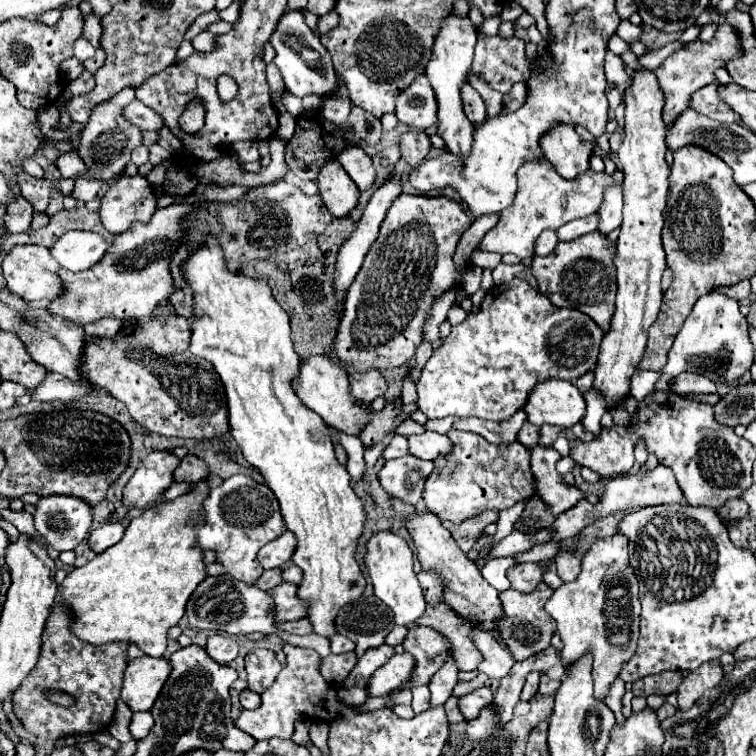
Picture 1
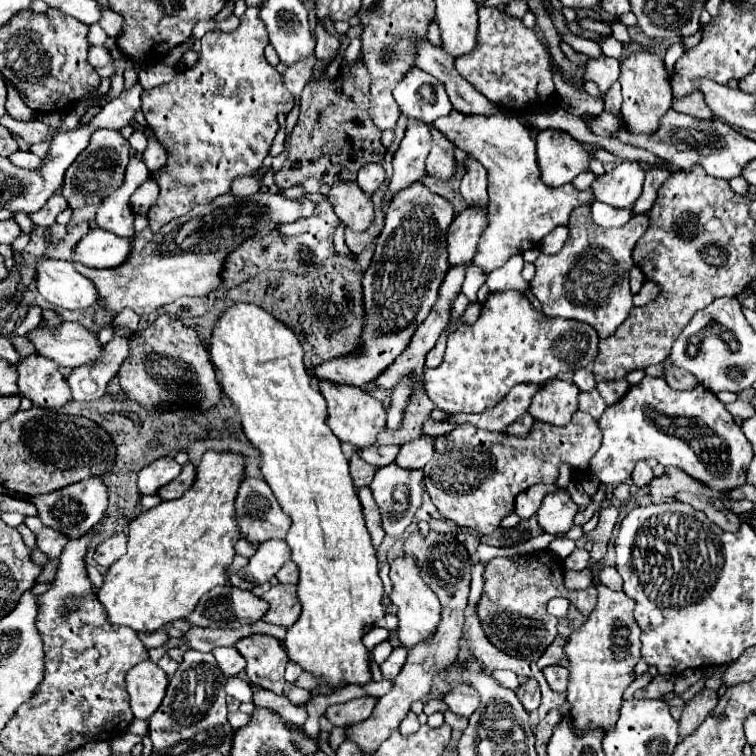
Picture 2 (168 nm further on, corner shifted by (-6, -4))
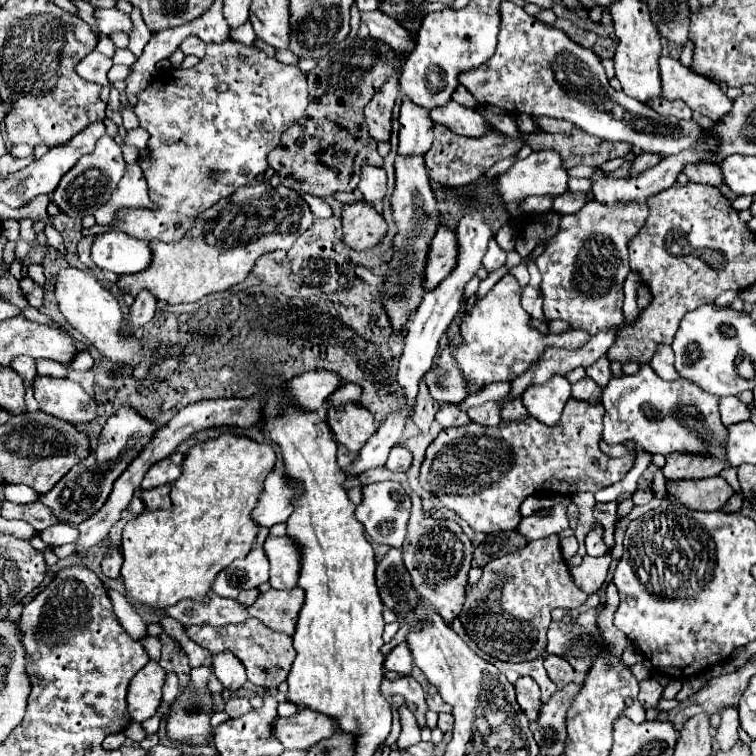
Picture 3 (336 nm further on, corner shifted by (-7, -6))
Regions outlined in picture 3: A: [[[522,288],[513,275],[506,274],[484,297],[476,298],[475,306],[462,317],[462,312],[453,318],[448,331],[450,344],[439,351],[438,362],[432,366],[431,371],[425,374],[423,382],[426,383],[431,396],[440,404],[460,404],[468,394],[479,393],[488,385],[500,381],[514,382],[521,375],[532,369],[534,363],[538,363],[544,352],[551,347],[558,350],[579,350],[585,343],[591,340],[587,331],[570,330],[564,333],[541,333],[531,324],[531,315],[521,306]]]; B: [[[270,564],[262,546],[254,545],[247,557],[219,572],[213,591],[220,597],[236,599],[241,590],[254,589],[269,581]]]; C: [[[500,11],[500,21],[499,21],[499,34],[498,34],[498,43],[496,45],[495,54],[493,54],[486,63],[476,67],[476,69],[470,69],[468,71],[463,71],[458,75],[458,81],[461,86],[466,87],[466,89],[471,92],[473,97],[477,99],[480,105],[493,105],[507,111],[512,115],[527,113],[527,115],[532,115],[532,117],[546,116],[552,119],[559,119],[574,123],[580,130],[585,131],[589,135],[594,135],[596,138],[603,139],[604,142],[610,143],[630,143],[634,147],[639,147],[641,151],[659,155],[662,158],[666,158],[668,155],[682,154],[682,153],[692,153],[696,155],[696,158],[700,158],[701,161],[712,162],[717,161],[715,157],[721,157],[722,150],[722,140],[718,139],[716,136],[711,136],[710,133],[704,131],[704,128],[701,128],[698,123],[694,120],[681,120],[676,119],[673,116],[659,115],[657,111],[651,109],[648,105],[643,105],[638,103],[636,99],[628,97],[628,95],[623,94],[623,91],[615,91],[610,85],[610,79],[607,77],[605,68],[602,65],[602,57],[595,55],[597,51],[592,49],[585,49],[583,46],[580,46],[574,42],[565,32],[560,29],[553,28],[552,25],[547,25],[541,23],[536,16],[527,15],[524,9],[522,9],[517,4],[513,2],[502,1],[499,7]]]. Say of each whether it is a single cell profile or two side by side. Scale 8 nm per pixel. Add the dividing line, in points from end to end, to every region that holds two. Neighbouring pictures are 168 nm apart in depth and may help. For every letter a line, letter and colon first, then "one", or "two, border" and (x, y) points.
A: two, border (461, 316), (458, 325), (460, 341), (452, 350), (451, 357), (468, 393)
B: one
C: one

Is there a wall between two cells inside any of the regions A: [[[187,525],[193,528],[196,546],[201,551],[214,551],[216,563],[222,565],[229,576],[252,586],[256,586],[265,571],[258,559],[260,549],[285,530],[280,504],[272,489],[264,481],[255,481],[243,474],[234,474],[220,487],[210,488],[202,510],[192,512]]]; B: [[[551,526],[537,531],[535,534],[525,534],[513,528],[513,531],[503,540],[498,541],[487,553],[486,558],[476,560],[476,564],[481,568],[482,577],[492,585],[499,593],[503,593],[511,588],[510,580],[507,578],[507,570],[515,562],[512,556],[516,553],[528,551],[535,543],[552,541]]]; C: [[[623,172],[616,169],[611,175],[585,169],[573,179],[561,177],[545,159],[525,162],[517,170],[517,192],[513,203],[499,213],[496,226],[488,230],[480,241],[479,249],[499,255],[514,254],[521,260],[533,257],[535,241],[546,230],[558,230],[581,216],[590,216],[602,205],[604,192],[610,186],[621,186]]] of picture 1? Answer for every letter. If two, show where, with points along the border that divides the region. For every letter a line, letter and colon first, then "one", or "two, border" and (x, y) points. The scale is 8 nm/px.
A: one
B: two, border (511, 556), (489, 559), (481, 568)
C: one

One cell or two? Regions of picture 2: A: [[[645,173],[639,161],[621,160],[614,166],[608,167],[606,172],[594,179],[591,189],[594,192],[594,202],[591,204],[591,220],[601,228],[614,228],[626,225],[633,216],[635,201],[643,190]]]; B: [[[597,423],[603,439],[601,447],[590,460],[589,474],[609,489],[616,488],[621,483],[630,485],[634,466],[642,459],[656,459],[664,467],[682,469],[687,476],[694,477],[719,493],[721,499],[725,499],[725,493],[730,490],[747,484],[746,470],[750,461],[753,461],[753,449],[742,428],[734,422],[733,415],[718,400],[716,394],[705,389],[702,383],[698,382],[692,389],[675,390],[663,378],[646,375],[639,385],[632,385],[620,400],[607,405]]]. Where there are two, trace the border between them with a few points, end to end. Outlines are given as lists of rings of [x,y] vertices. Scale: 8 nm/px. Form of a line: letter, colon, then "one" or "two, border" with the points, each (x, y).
A: two, border (595, 200), (602, 200), (619, 208), (631, 207)
B: one

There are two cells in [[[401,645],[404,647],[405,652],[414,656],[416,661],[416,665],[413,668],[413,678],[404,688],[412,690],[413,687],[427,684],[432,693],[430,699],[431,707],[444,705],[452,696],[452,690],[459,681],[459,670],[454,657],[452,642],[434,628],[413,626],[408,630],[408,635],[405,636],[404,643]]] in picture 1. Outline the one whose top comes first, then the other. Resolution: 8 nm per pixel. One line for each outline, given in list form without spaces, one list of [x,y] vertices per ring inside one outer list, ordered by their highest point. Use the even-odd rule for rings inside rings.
[[[413,626],[408,630],[408,635],[405,636],[404,643],[401,645],[405,652],[414,656],[416,661],[413,678],[408,685],[404,686],[409,690],[426,685],[447,660],[445,636],[434,628]]]
[[[445,638],[447,644],[447,660],[442,664],[442,667],[434,673],[431,681],[427,683],[432,695],[430,699],[431,707],[444,705],[452,696],[452,690],[458,683],[458,667],[456,658],[453,653],[452,642]]]

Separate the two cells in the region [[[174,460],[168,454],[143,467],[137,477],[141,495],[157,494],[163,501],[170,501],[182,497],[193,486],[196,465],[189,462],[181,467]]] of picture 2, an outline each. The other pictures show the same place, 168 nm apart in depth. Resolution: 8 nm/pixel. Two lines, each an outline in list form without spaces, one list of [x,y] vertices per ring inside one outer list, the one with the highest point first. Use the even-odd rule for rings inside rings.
[[[173,455],[159,457],[138,473],[137,487],[141,495],[157,494],[159,489],[180,475],[182,467]]]
[[[189,462],[181,469],[180,475],[170,481],[170,484],[164,485],[157,492],[158,497],[163,501],[178,499],[184,495],[191,486],[193,486],[195,478],[195,464]]]

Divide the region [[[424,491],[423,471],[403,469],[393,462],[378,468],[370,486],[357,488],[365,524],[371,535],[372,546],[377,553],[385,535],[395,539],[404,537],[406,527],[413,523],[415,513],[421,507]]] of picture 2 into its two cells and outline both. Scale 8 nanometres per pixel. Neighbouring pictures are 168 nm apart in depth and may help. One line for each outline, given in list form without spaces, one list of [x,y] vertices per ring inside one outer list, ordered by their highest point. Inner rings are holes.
[[[390,463],[382,468],[378,468],[374,480],[370,482],[370,491],[381,517],[381,529],[385,535],[395,539],[404,537],[406,527],[413,523],[416,511],[421,507],[422,494],[425,487],[423,484],[423,471],[413,469],[403,469],[397,463]]]
[[[369,486],[357,488],[358,498],[363,508],[364,520],[368,532],[371,535],[372,546],[378,553],[380,545],[385,537],[384,530],[381,529],[381,517],[378,510],[378,505],[374,502],[372,492]]]

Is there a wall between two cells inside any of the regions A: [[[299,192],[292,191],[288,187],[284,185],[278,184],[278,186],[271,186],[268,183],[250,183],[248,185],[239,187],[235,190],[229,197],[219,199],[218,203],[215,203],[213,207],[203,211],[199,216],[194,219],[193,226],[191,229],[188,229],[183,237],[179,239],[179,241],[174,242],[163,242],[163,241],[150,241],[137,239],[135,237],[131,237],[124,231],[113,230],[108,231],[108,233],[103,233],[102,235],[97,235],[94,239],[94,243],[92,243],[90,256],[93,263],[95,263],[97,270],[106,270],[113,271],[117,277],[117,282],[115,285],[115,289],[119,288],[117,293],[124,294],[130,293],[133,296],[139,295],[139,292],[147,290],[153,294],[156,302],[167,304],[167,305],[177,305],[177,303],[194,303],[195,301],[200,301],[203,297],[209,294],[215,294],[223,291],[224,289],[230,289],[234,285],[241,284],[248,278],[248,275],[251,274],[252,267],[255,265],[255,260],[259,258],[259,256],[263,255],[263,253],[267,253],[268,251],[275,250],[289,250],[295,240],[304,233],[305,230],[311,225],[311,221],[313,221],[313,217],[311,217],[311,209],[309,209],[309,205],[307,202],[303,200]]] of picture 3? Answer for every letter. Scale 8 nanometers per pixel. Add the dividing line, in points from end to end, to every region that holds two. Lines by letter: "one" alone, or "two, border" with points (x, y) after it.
A: two, border (149, 242), (151, 255), (148, 264), (137, 272), (120, 274), (118, 276)

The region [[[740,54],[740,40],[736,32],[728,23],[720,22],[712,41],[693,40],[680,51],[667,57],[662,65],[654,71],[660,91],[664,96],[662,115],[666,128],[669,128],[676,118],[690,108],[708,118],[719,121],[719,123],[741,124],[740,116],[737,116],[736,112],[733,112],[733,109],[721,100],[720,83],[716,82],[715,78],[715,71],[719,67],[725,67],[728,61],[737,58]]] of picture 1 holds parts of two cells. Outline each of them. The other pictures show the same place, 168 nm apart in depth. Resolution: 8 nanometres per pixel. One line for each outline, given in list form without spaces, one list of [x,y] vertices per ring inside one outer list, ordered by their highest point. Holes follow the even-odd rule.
[[[720,22],[712,41],[693,40],[680,51],[676,51],[667,57],[662,65],[654,71],[660,91],[664,96],[662,115],[666,128],[669,128],[685,110],[691,108],[689,102],[693,93],[710,83],[715,83],[715,71],[719,67],[725,67],[728,61],[737,58],[740,54],[740,40],[736,32],[731,29],[731,25],[728,23]]]
[[[715,82],[695,91],[689,102],[691,109],[719,123],[741,124],[740,116],[737,116],[736,112],[721,100],[719,87],[720,83]]]

